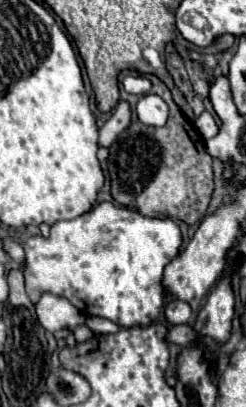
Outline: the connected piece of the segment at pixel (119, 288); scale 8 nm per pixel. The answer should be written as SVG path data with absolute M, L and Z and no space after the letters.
M98 202L90 212L52 224L50 236L30 236L24 242L24 264L22 272L26 278L26 292L36 304L44 292L64 296L74 308L86 316L100 316L116 322L122 328L148 326L156 320L164 306L162 292L162 272L164 266L178 256L182 246L182 234L174 220L170 218L148 218L136 216L136 210L126 206L114 206L112 202Z

